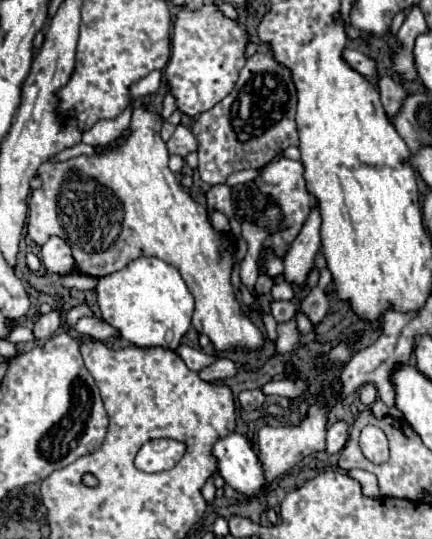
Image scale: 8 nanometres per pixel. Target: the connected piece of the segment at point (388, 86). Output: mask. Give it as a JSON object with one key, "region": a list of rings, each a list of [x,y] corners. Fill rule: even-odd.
{"region":[[[382,77],[380,83],[380,97],[382,97],[382,105],[386,109],[386,113],[394,119],[398,113],[400,113],[400,107],[402,107],[402,101],[406,97],[406,91],[402,87],[402,83],[394,81],[392,77]]]}

